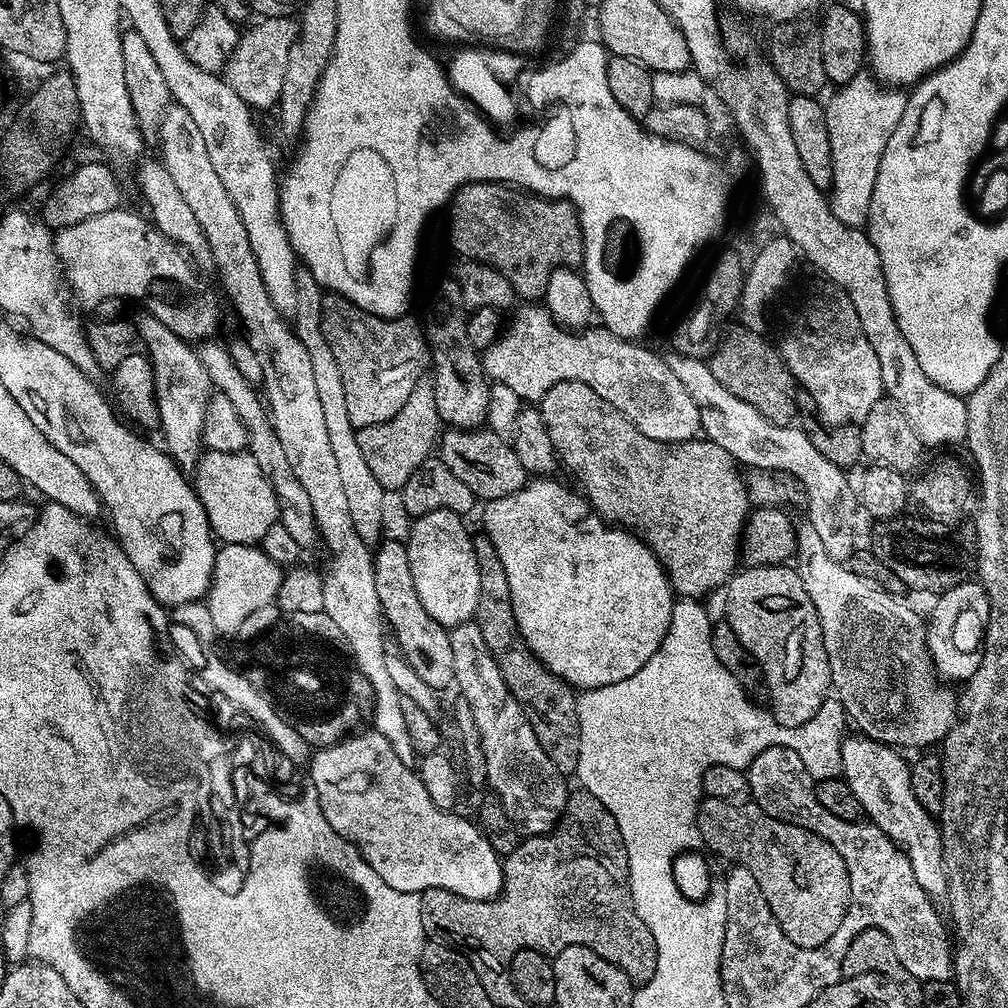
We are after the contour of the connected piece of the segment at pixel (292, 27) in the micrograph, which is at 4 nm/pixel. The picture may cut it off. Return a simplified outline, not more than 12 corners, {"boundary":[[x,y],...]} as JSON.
{"boundary":[[270,16],[239,37],[223,79],[249,108],[280,99],[298,24]]}

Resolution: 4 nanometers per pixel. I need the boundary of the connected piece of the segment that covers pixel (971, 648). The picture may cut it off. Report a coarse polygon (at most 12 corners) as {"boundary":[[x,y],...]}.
{"boundary":[[986,590],[935,597],[926,643],[937,677],[967,682],[982,662]]}

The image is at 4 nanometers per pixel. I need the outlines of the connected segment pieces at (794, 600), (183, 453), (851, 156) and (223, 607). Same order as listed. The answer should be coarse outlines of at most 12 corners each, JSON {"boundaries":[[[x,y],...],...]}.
{"boundaries":[[[795,567],[726,585],[723,615],[756,660],[770,711],[802,726],[832,688]],[[144,310],[163,447],[181,469],[202,455],[214,392],[193,345]],[[864,70],[824,104],[830,205],[868,218],[908,96]],[[261,547],[217,549],[206,605],[221,637],[273,603],[283,567]]]}

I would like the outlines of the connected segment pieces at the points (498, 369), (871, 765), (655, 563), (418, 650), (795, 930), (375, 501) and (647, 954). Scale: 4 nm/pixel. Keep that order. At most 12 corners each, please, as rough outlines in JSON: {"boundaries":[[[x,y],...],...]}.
{"boundaries":[[[520,307],[482,353],[538,402],[586,382],[646,438],[678,444],[700,408],[662,356],[609,328]],[[845,735],[842,778],[908,853],[918,886],[948,895],[937,817],[895,747]],[[532,478],[487,501],[526,646],[573,689],[638,674],[674,593],[637,536]],[[408,545],[372,557],[381,617],[426,686],[455,681],[449,629],[422,606]],[[701,799],[716,856],[750,870],[794,946],[846,918],[850,874],[830,842],[755,802]],[[297,271],[294,331],[310,354],[352,524],[372,542],[386,489],[346,414],[342,373],[320,329],[325,293]],[[569,791],[494,900],[420,893],[485,973],[584,944],[633,982],[660,951],[620,826]]]}

